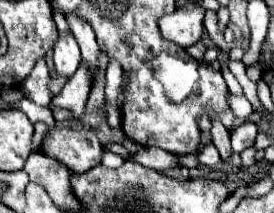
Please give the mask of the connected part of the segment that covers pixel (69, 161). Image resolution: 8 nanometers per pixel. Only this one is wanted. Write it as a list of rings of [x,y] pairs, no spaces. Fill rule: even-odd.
[[[55,127],[53,131],[47,131],[41,149],[45,155],[67,165],[73,173],[93,169],[103,157],[103,147],[93,129]]]

